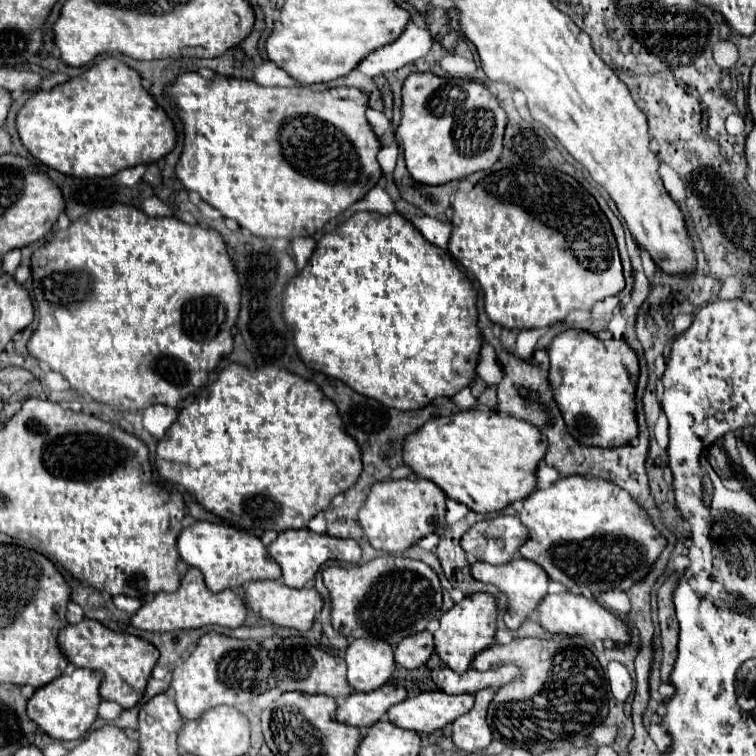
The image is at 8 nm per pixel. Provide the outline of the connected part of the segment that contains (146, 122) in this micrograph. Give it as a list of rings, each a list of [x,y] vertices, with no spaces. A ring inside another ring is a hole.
[[[106,57],[106,59],[98,61],[98,63],[92,65],[88,71],[84,71],[80,77],[72,77],[72,79],[68,79],[66,83],[56,85],[56,87],[50,89],[50,91],[38,91],[38,93],[34,93],[34,95],[22,105],[22,109],[20,109],[18,115],[16,115],[16,131],[18,131],[18,135],[20,135],[22,145],[28,149],[28,153],[30,153],[34,159],[38,159],[38,161],[44,163],[46,167],[56,169],[56,171],[60,171],[60,173],[64,173],[64,175],[82,177],[82,179],[90,179],[90,177],[110,177],[110,175],[116,175],[118,171],[122,171],[122,169],[126,169],[126,167],[134,167],[134,165],[140,165],[140,163],[154,163],[154,161],[162,159],[166,153],[170,153],[172,147],[174,147],[174,143],[176,143],[176,131],[174,131],[172,121],[170,121],[170,119],[166,117],[166,113],[156,105],[156,101],[152,99],[152,95],[142,87],[140,75],[138,75],[134,69],[130,69],[128,65],[124,65],[120,59],[116,59],[116,57]]]

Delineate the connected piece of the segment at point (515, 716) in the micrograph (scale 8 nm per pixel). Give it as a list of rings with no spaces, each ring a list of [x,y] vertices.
[[[552,635],[548,639],[514,639],[508,645],[494,645],[480,651],[480,655],[476,655],[476,659],[472,661],[472,667],[488,671],[506,663],[518,665],[520,675],[514,681],[500,687],[488,707],[488,725],[496,741],[502,741],[508,747],[526,749],[532,755],[540,755],[548,749],[558,749],[576,739],[584,739],[586,729],[590,735],[594,727],[604,723],[608,715],[608,681],[598,659],[580,637]]]

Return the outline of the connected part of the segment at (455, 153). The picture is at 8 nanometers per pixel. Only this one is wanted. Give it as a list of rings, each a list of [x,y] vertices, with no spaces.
[[[412,73],[402,87],[402,119],[394,135],[404,151],[410,175],[424,185],[444,185],[470,173],[490,169],[502,153],[504,127],[506,113],[498,99],[484,85],[472,83],[468,79],[438,77],[434,73]]]

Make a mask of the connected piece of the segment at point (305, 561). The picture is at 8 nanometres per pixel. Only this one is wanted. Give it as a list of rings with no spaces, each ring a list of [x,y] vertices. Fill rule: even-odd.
[[[288,529],[280,533],[276,541],[268,545],[268,553],[280,565],[284,585],[294,589],[302,589],[316,575],[320,565],[326,563],[328,559],[358,563],[362,557],[362,549],[354,539],[336,539],[330,535],[318,535],[318,533],[312,533],[310,529]]]

